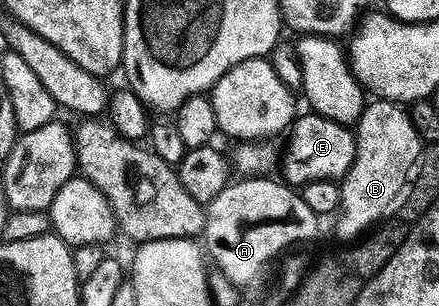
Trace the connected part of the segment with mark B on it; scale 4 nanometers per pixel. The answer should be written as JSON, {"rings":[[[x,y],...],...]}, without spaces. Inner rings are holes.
{"rings":[[[385,99],[374,100],[367,104],[365,113],[356,124],[355,139],[357,141],[357,159],[352,169],[346,174],[340,185],[340,208],[341,213],[335,218],[336,235],[347,243],[359,240],[366,232],[369,232],[380,222],[384,223],[399,216],[403,207],[408,203],[411,195],[410,175],[422,157],[422,137],[408,117],[403,106],[388,102]]]}

